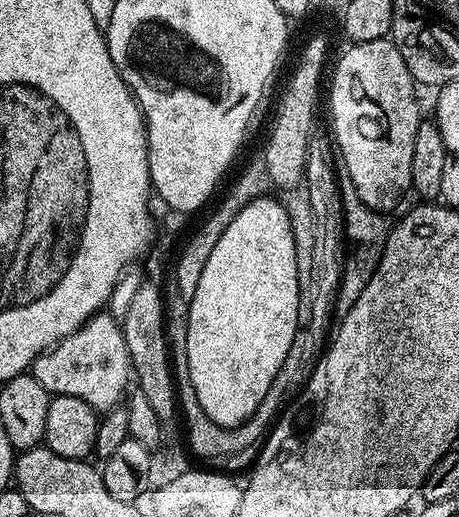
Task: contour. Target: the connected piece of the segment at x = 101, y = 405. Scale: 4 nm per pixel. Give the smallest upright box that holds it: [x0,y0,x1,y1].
[30,311,134,411]

